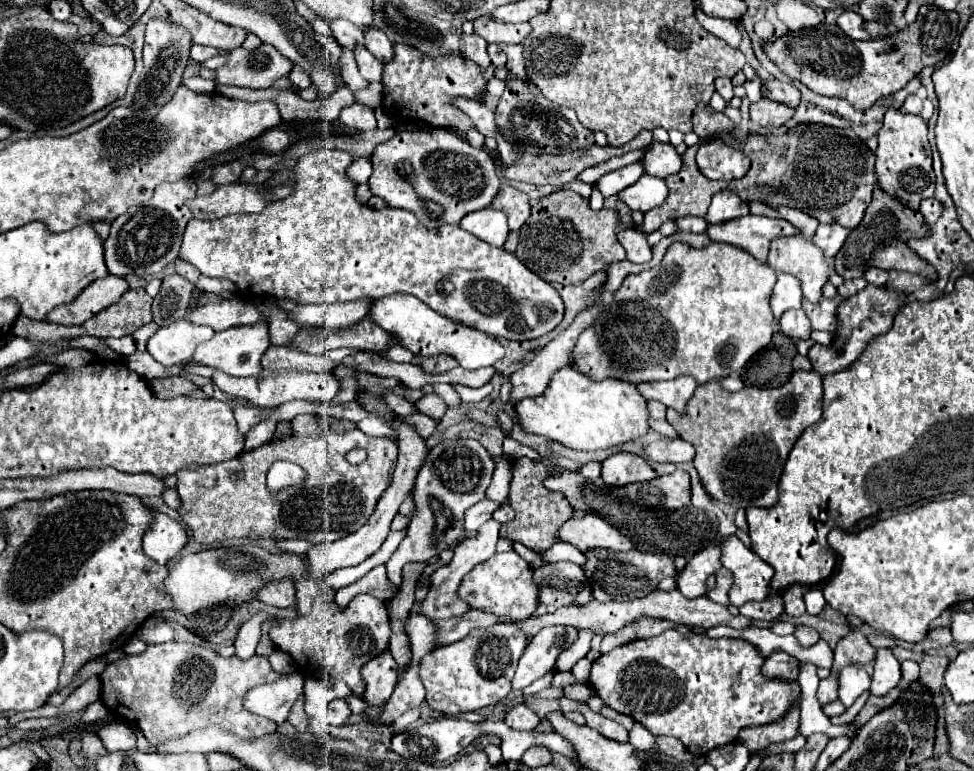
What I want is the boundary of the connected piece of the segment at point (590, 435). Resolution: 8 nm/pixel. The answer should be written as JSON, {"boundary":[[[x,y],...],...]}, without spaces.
{"boundary":[[[571,367],[559,369],[543,395],[521,399],[515,413],[525,431],[543,435],[573,451],[599,451],[623,445],[649,433],[649,409],[635,385],[607,379],[591,381]]]}

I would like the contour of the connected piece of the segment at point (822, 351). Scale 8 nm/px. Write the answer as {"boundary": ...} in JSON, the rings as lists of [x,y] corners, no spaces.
{"boundary":[[[867,285],[863,291],[849,297],[847,301],[843,301],[839,305],[839,323],[837,323],[837,331],[835,331],[835,345],[831,345],[831,347],[813,345],[809,349],[807,357],[813,365],[813,371],[817,371],[821,377],[825,377],[829,373],[837,373],[837,371],[843,371],[845,367],[849,367],[863,353],[863,349],[867,347],[871,337],[877,337],[877,335],[889,331],[893,317],[899,311],[899,307],[903,305],[903,301],[905,301],[905,297],[899,295],[897,291],[889,291],[889,289],[875,287],[875,285]]]}

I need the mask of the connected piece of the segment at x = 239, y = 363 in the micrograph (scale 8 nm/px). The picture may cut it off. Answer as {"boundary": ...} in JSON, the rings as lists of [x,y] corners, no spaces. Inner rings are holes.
{"boundary":[[[265,321],[247,325],[247,327],[231,327],[231,329],[215,333],[207,343],[199,345],[199,351],[195,351],[195,361],[201,365],[223,369],[225,373],[235,375],[235,377],[257,377],[263,371],[259,367],[259,359],[267,351],[269,345],[271,345],[269,325]]]}

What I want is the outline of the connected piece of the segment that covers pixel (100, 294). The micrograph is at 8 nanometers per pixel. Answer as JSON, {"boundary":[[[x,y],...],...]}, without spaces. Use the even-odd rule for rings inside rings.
{"boundary":[[[107,275],[103,279],[93,281],[89,287],[85,287],[73,303],[53,309],[47,315],[47,321],[59,323],[59,325],[83,325],[99,311],[117,303],[127,289],[129,285],[123,277]]]}

